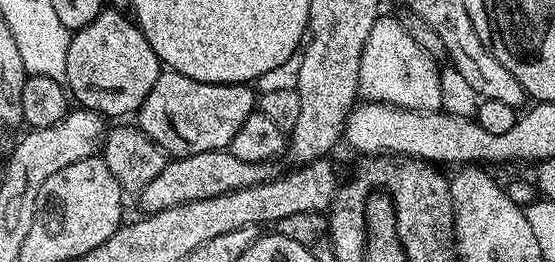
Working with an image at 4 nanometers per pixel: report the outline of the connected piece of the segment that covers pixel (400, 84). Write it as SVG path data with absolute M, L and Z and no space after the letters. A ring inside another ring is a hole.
M379 16L371 28L371 36L367 36L367 44L363 48L363 56L359 64L358 95L367 102L381 102L384 106L398 106L404 110L427 110L437 112L442 109L440 100L440 76L438 59L427 56L407 32L403 32L403 24L396 17Z

